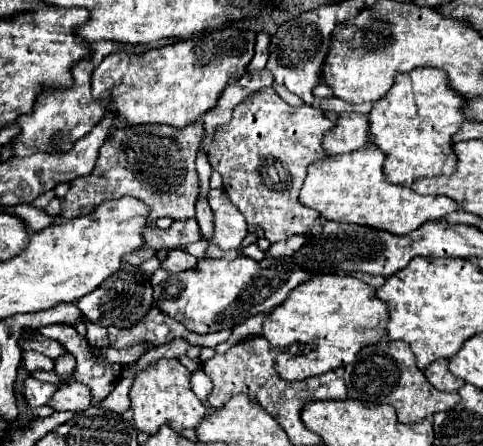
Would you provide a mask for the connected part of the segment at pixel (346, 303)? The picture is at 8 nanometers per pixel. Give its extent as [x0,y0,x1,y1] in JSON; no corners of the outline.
[261,275,387,381]

